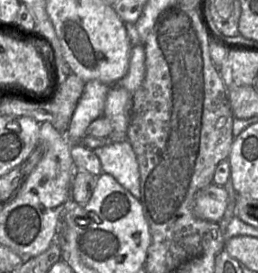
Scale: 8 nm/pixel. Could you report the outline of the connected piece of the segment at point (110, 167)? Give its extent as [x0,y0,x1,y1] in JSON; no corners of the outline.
[95,140,140,199]

